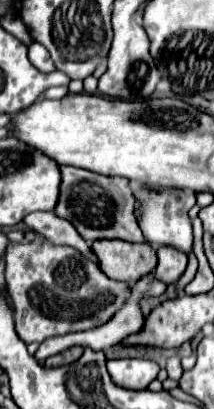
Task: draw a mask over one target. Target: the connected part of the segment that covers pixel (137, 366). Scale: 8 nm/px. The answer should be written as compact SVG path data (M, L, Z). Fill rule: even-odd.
M114 359L108 361L112 381L124 389L146 389L158 375L158 363L148 359Z

